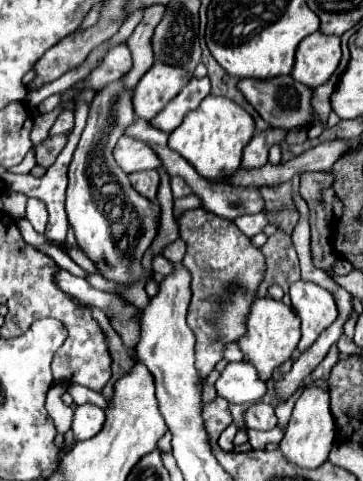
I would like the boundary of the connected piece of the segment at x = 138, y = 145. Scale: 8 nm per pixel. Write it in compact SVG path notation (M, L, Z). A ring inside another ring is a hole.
M123 135L115 145L115 161L125 173L133 171L145 171L145 169L159 169L161 159L155 155L155 151L141 139Z

